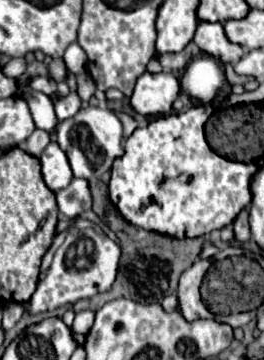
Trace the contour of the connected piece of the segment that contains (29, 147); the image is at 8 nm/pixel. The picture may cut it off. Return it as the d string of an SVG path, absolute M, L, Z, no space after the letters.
M35 129L35 133L25 141L23 149L25 149L25 153L29 153L31 157L41 157L41 153L43 153L43 149L47 147L49 141L51 141L51 139L49 139L49 133L47 133L47 131Z

